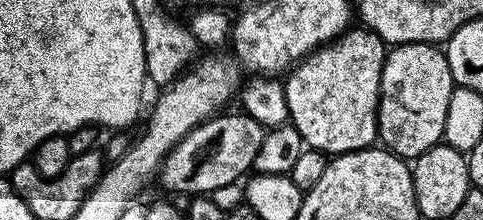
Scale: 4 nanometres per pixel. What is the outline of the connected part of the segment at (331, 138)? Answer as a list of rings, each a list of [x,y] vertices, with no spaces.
[[[354,26],[299,60],[290,69],[284,80],[290,111],[289,123],[300,130],[306,148],[315,148],[316,151],[327,154],[341,154],[369,148],[379,139],[378,95],[387,51],[386,41],[381,40],[375,32],[365,26]]]

